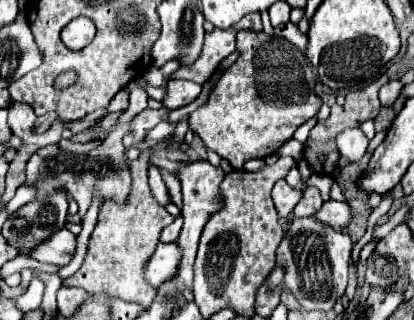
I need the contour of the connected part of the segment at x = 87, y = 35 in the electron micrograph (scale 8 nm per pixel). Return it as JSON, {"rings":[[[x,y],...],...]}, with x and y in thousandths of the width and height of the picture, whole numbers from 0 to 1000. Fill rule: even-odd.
{"rings":[[[186,53],[152,91],[147,122],[167,153],[200,153],[225,128],[229,103],[234,103],[234,84],[225,78],[220,59]]]}

